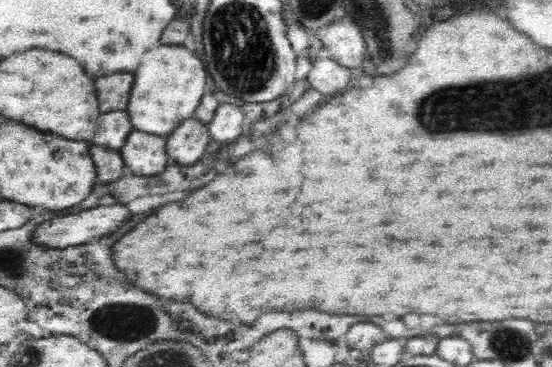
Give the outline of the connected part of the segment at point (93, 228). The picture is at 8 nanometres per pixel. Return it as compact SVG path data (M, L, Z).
M102 206L102 208L91 208L83 210L72 216L57 216L40 222L33 228L33 243L41 245L42 248L65 249L69 246L81 245L88 240L94 240L94 236L110 234L122 220L128 218L128 212L124 206Z

